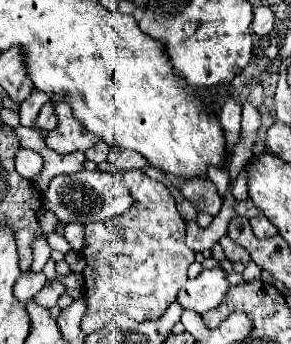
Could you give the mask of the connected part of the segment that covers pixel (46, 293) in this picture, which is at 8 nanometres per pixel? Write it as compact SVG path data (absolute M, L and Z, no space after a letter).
M48 280L48 282L44 284L44 288L34 296L34 300L36 300L36 304L40 304L40 306L44 306L44 308L52 308L64 292L66 292L66 286L64 286L62 282L58 282L58 280Z

